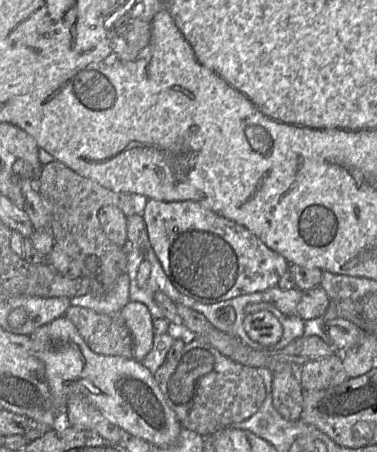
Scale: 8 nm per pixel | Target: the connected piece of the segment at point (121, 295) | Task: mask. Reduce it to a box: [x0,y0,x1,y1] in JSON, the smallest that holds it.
[70,273,130,313]

